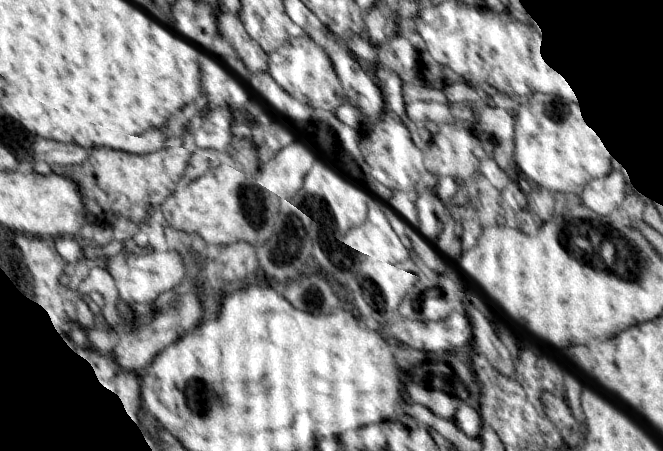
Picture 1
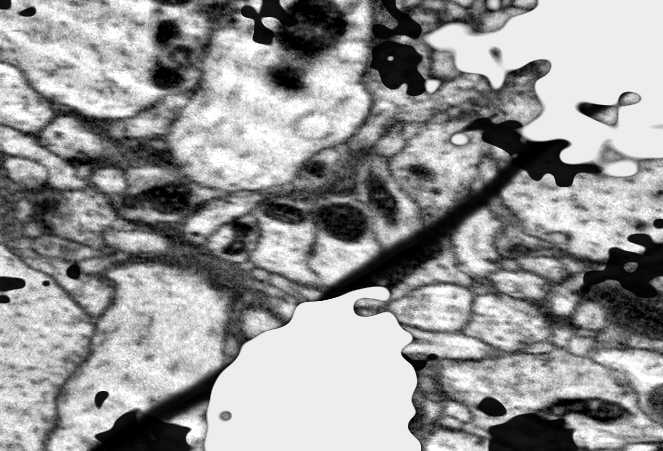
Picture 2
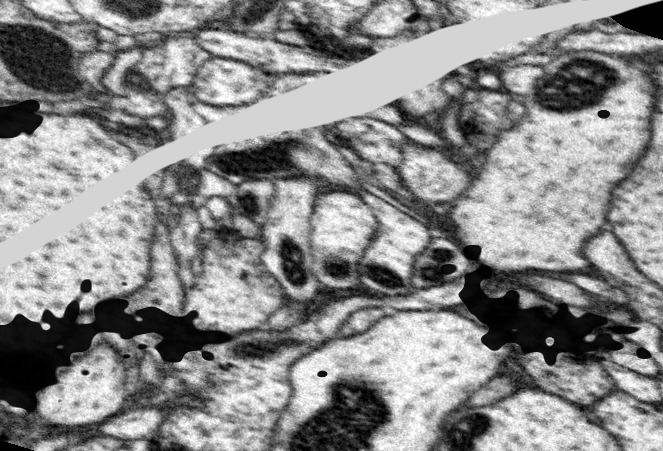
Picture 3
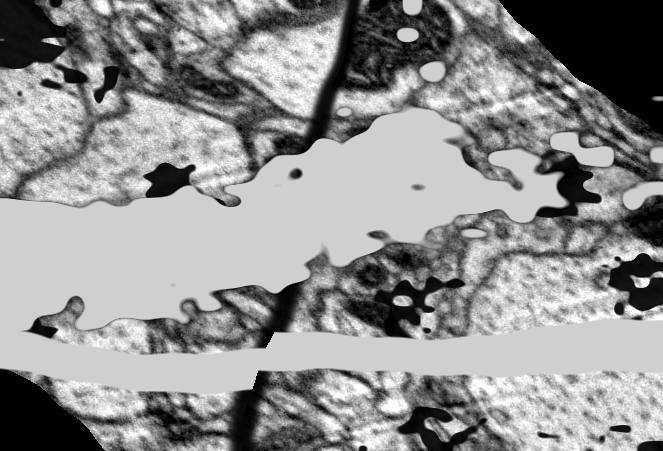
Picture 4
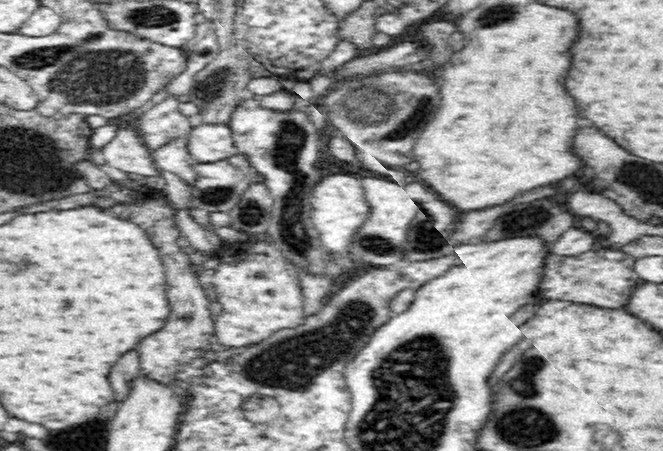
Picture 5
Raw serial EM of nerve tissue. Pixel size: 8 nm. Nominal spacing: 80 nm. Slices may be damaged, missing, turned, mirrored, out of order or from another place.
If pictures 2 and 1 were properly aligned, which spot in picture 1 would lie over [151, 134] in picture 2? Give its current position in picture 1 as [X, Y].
[407, 431]

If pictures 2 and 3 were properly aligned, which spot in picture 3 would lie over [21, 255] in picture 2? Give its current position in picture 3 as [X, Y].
[657, 294]

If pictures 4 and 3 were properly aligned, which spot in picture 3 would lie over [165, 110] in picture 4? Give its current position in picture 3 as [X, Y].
[552, 264]

